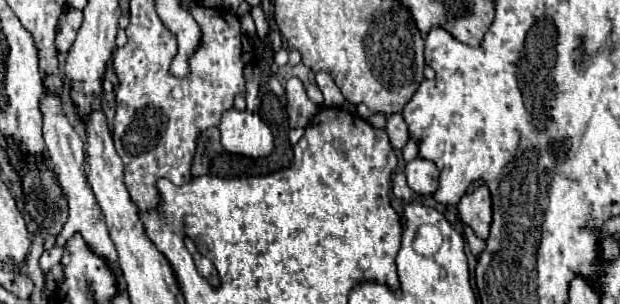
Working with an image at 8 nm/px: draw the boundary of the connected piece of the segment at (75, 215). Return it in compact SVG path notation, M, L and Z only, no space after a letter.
M44 92L42 94L42 100L40 100L40 110L42 110L42 116L44 116L44 142L46 142L46 148L50 152L50 164L60 180L60 186L62 190L66 192L68 196L68 206L70 206L70 216L68 216L68 222L64 224L61 233L57 236L55 246L63 246L67 242L68 238L76 232L80 232L86 240L86 244L98 252L100 256L104 256L114 270L118 270L118 256L116 256L116 248L114 248L114 242L110 240L108 236L108 230L106 230L106 224L104 224L104 216L100 212L100 206L92 194L92 188L86 180L86 174L84 174L84 158L86 158L86 150L84 150L84 144L82 144L82 136L80 136L80 130L76 130L64 116L64 110L62 110L62 100L60 96L54 96L54 92Z

